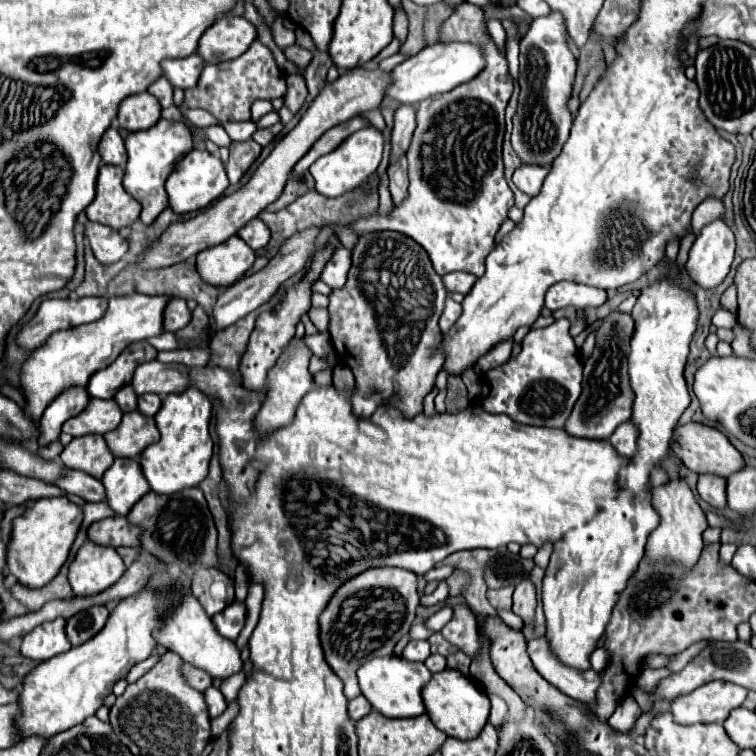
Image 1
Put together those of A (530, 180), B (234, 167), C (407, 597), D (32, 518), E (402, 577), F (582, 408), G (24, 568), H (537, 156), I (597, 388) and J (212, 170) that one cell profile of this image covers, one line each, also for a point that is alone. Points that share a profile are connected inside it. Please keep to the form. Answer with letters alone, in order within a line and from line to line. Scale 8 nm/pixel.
A
B
C E
D G
F I
H
J

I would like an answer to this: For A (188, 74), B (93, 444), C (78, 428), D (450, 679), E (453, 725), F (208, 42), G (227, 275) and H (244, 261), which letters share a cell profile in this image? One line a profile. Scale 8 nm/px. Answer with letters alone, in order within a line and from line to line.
A
B
C
D E
F
G H

